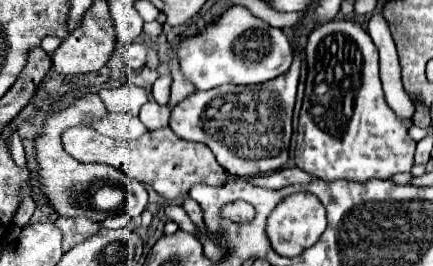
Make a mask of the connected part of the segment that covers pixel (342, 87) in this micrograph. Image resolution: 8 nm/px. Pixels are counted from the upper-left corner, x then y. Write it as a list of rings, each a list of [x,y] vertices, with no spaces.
[[[331,20],[317,26],[309,34],[305,48],[307,54],[307,82],[305,98],[299,114],[299,140],[295,148],[295,164],[313,178],[335,182],[365,182],[365,180],[387,180],[401,172],[411,172],[415,140],[409,136],[413,120],[399,118],[385,102],[381,80],[379,80],[379,52],[367,30],[353,20]]]

